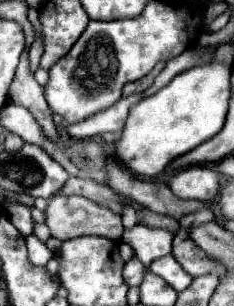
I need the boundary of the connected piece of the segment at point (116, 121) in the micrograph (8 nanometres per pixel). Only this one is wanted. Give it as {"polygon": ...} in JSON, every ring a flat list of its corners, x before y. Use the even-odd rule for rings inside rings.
{"polygon":[[132,94,126,98,120,98,108,110,94,114,92,118,86,118,78,124,70,124,68,132,74,138,94,138,102,132,120,132,124,126,124,118,128,116,128,108,140,100,142,100,142,94]]}

